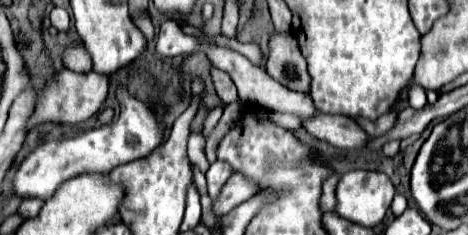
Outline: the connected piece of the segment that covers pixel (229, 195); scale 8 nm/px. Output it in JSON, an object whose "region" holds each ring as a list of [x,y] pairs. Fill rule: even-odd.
{"region":[[[233,174],[233,176],[227,180],[227,184],[221,188],[219,200],[215,200],[215,202],[211,204],[213,214],[215,214],[215,216],[221,216],[221,214],[231,212],[235,206],[239,206],[241,202],[249,200],[257,190],[259,190],[259,184],[243,178],[241,174]]]}

